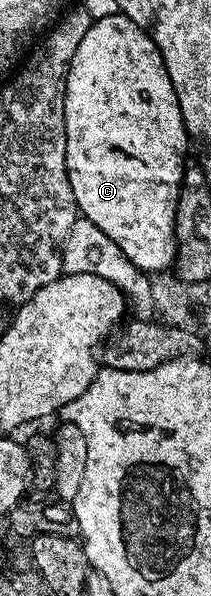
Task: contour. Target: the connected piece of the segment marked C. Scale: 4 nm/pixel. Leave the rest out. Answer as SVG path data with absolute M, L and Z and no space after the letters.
M108 16L95 20L83 34L83 42L79 42L79 50L71 58L71 66L67 74L67 86L65 87L65 133L67 134L67 150L65 161L67 162L67 178L71 182L71 194L75 194L77 211L93 227L103 230L115 246L132 264L143 274L161 272L164 268L172 269L177 259L177 243L175 242L175 214L177 203L181 197L181 179L185 177L187 161L185 151L191 145L189 131L185 129L183 114L179 110L179 98L175 94L175 86L171 86L171 78L167 74L167 66L163 62L163 54L159 54L159 46L141 27L131 18L122 16Z

